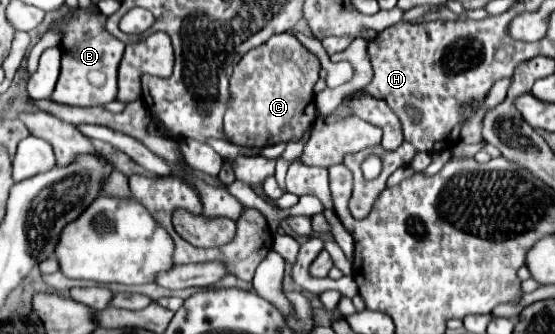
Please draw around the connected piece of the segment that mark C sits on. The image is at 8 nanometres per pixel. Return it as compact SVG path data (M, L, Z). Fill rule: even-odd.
M273 35L267 43L247 51L231 75L231 103L225 113L227 139L243 147L295 141L315 121L313 85L317 79L319 59L293 35ZM265 71L281 71L281 75Z

